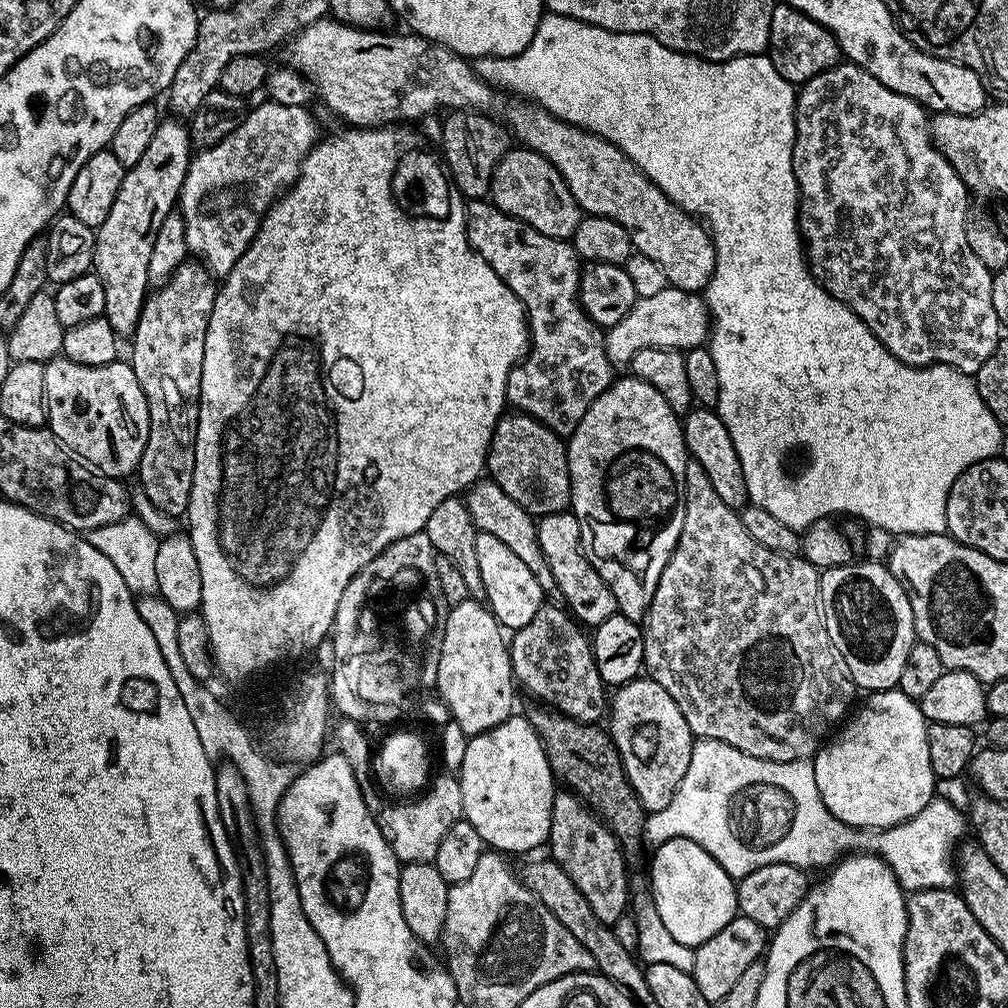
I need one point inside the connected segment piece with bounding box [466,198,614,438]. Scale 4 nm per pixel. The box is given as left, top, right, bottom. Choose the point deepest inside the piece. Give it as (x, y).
(566, 368)

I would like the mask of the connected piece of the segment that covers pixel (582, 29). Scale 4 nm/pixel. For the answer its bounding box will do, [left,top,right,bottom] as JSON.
[474,12,1005,536]

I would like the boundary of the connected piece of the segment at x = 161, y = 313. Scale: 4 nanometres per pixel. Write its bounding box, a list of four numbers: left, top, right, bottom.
[130,259,217,518]

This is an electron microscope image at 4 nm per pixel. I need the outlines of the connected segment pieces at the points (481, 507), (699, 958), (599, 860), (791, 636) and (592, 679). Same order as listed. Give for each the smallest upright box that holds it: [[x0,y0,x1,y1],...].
[[466,478,560,598],[691,914,770,1006],[546,791,630,926],[642,459,858,761],[511,602,610,724]]

